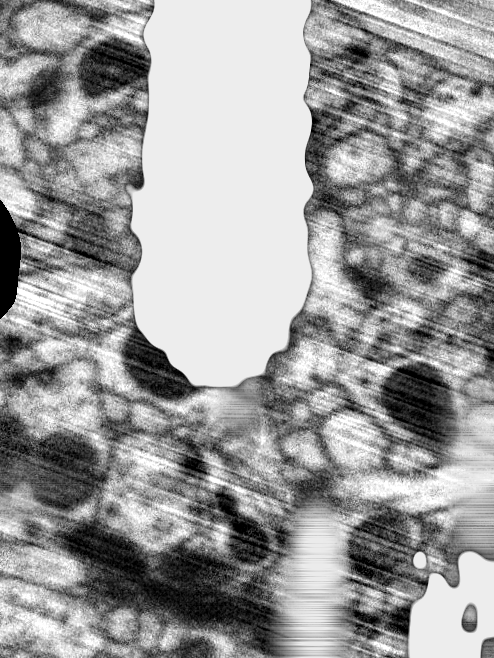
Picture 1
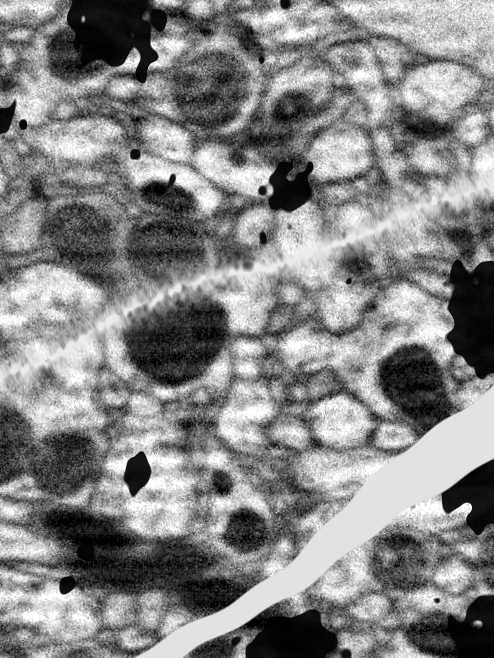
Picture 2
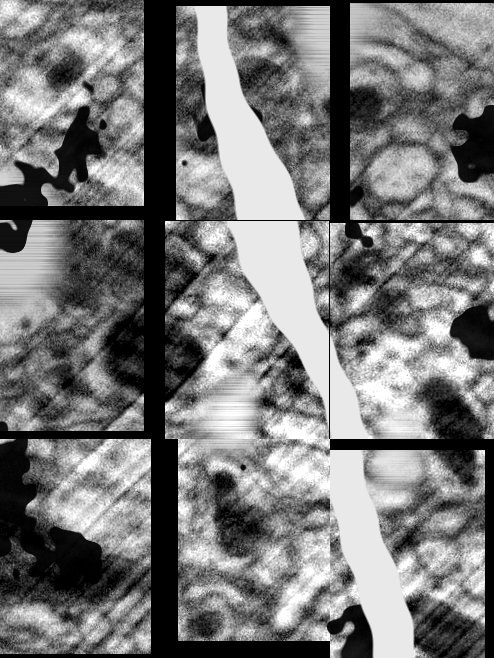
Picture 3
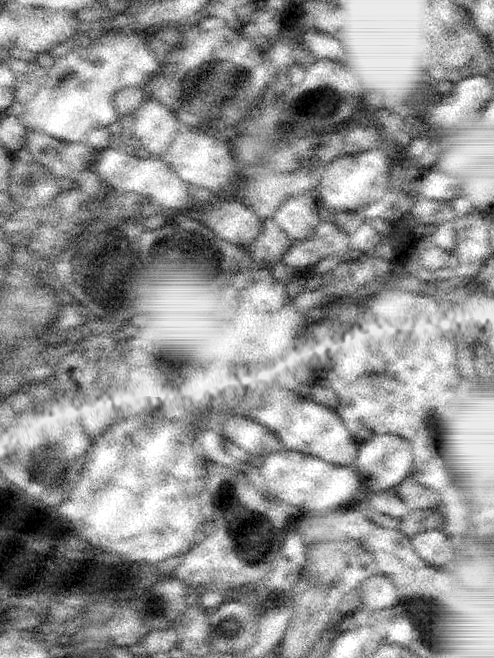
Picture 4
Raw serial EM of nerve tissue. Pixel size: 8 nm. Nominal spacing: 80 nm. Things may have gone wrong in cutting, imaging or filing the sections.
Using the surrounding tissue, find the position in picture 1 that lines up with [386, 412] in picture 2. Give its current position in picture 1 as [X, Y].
[393, 433]

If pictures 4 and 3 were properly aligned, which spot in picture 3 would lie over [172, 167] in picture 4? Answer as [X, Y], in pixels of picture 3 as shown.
[134, 158]

